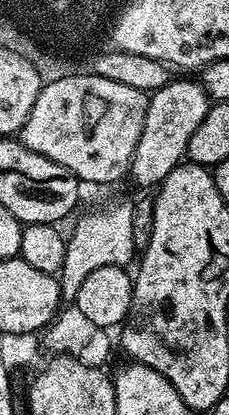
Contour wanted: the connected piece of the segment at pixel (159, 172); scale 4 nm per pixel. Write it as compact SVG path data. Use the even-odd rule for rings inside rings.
M173 79L166 87L162 87L162 90L164 93L168 93L168 97L172 97L172 101L160 101L160 97L157 97L160 95L159 89L149 96L141 133L144 141L138 141L140 153L132 156L132 162L140 165L140 169L136 169L134 177L152 177L155 186L159 186L160 182L168 177L170 171L181 162L187 152L190 135L197 129L198 124L202 123L202 119L205 118L210 108L210 99L199 82L193 81L192 83ZM188 109L192 109L192 117L188 117L188 125L180 125L180 121L184 121L184 113L188 113ZM152 165L156 165L156 169L152 169Z

